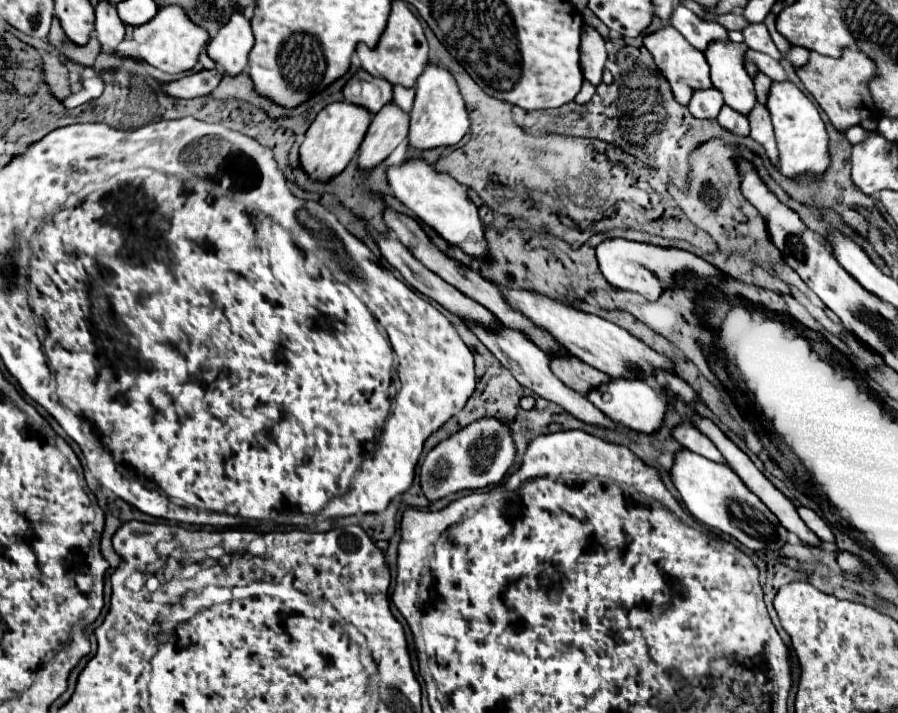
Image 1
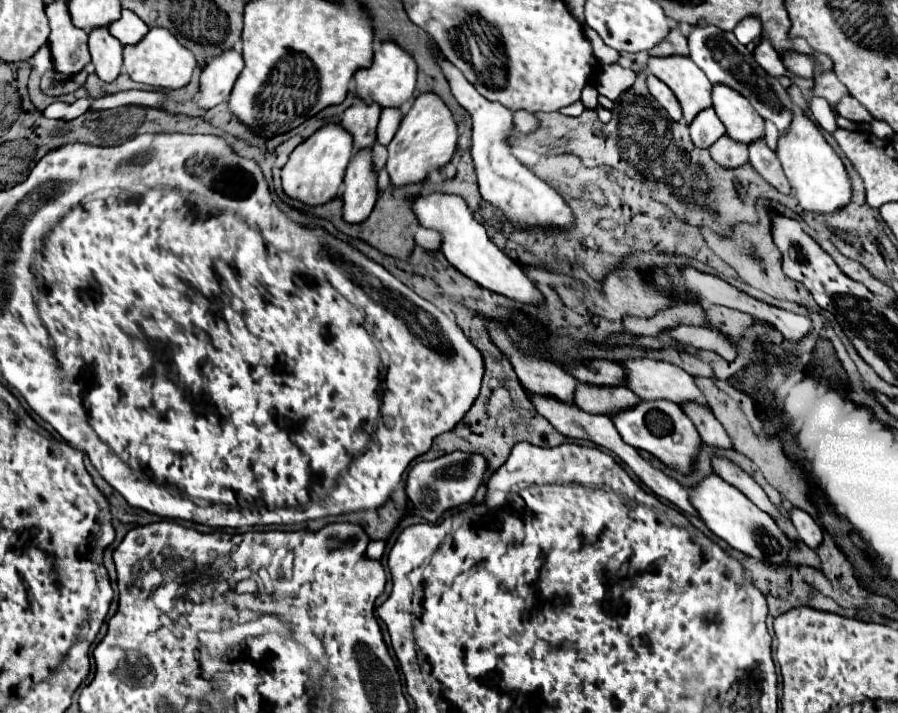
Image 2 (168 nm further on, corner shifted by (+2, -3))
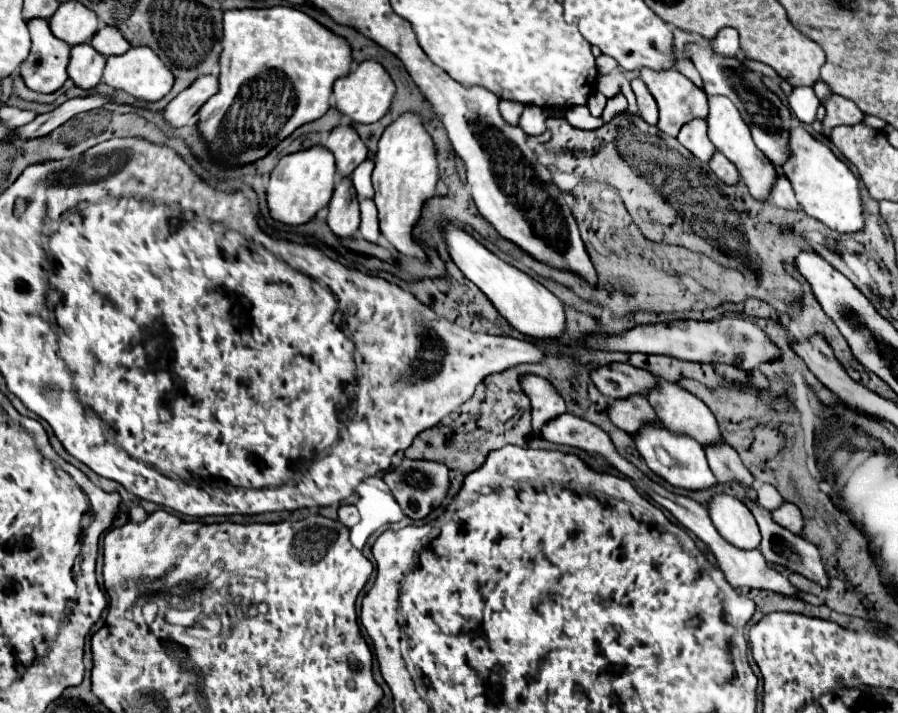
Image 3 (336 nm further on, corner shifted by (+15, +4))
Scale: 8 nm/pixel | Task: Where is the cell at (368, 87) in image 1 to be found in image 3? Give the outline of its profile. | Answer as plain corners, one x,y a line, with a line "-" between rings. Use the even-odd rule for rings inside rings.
352,124
334,126
326,136
322,136
322,146
336,156
336,166
342,176
352,174
352,170
368,156
368,148

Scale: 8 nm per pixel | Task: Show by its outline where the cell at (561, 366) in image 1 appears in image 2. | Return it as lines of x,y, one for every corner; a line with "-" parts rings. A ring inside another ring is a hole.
585,383
577,385
575,405
587,413
601,413
611,417
635,407
637,403
641,403
641,397
637,397
627,387
593,387

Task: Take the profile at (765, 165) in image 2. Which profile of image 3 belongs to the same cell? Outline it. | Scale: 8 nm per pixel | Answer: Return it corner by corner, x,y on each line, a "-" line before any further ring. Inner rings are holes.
776,174
776,180
770,188
770,202
774,202
780,208
786,208
786,210
796,210
798,208
796,200
794,200
794,190
792,190
786,176

